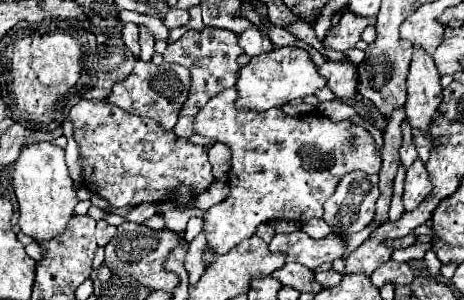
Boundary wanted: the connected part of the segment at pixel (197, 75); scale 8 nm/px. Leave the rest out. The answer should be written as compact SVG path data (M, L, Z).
M204 27L204 31L192 31L190 29L180 41L168 43L168 47L164 51L164 61L180 63L192 75L190 95L188 95L188 101L184 103L184 109L180 111L180 115L194 117L216 93L220 93L220 91L224 91L228 87L234 87L236 85L236 77L240 73L240 67L238 67L236 59L242 53L244 51L238 45L236 33L224 31L224 29L208 29L208 27Z

